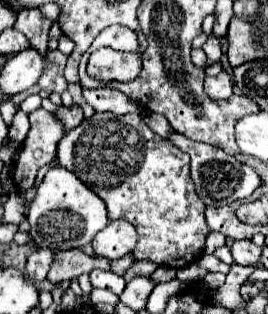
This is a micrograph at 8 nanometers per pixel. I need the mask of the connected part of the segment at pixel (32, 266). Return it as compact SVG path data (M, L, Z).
M36 250L30 258L28 258L28 264L26 264L26 272L28 272L28 278L36 284L40 284L42 280L46 280L46 274L50 270L50 264L54 262L54 252L50 250Z

